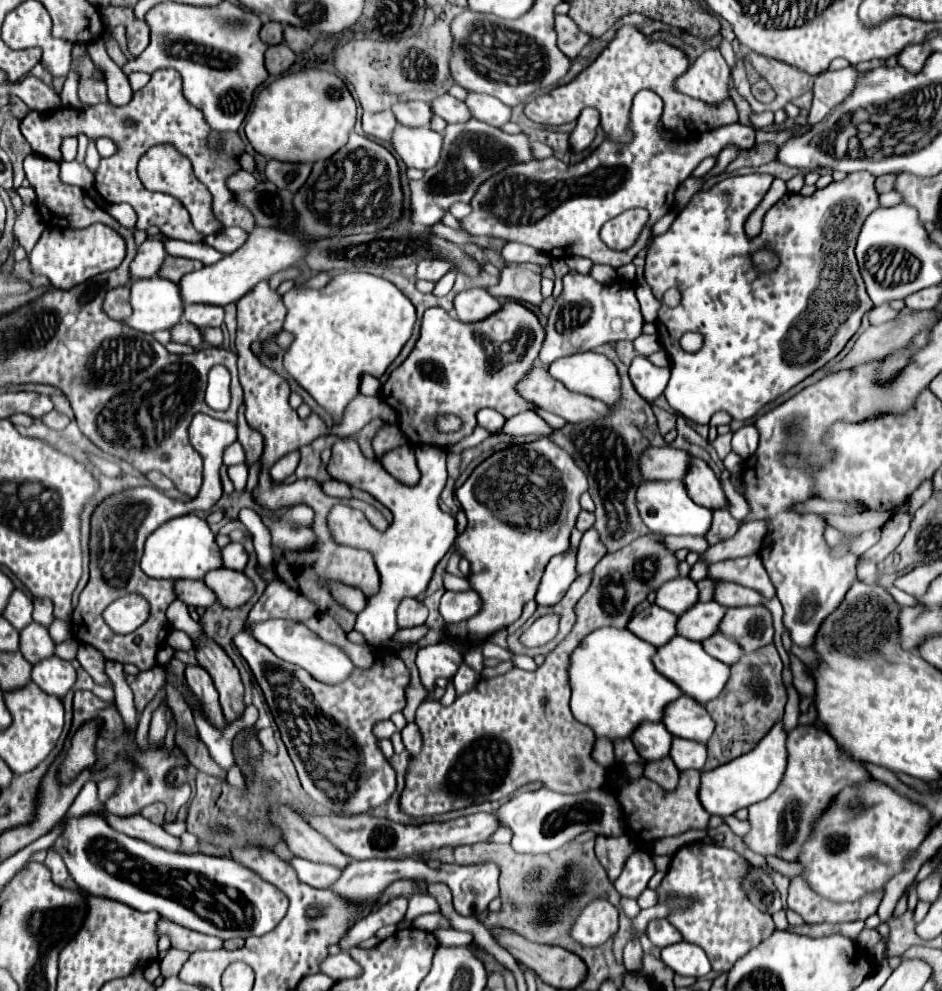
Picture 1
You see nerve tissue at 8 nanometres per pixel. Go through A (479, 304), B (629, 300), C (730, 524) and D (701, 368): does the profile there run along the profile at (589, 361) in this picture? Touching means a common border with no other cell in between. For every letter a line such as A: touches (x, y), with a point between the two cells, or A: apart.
A: apart
B: touches (570, 355)
C: apart
D: apart

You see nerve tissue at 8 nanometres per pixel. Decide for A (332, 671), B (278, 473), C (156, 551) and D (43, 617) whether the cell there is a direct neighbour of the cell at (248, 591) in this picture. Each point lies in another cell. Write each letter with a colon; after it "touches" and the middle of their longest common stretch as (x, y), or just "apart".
A: apart
B: apart
C: touches (212, 570)
D: apart

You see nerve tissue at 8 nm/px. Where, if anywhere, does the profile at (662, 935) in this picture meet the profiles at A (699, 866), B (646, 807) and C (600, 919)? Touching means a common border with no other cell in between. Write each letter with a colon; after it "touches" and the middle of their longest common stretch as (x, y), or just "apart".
A: touches (675, 927)
B: apart
C: apart

